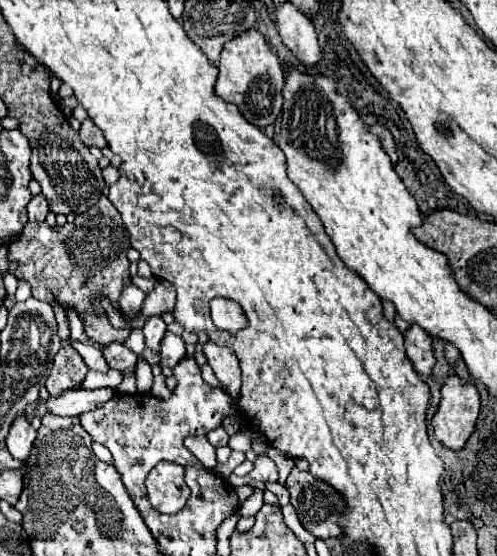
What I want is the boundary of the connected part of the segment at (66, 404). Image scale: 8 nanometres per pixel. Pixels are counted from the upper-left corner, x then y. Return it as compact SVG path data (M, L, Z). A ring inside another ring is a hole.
M103 387L103 389L95 389L95 391L87 391L87 389L67 389L57 397L49 397L45 401L49 413L53 415L61 415L61 417L79 417L81 413L93 411L95 407L99 407L99 403L111 399L117 393L117 389L111 387Z

